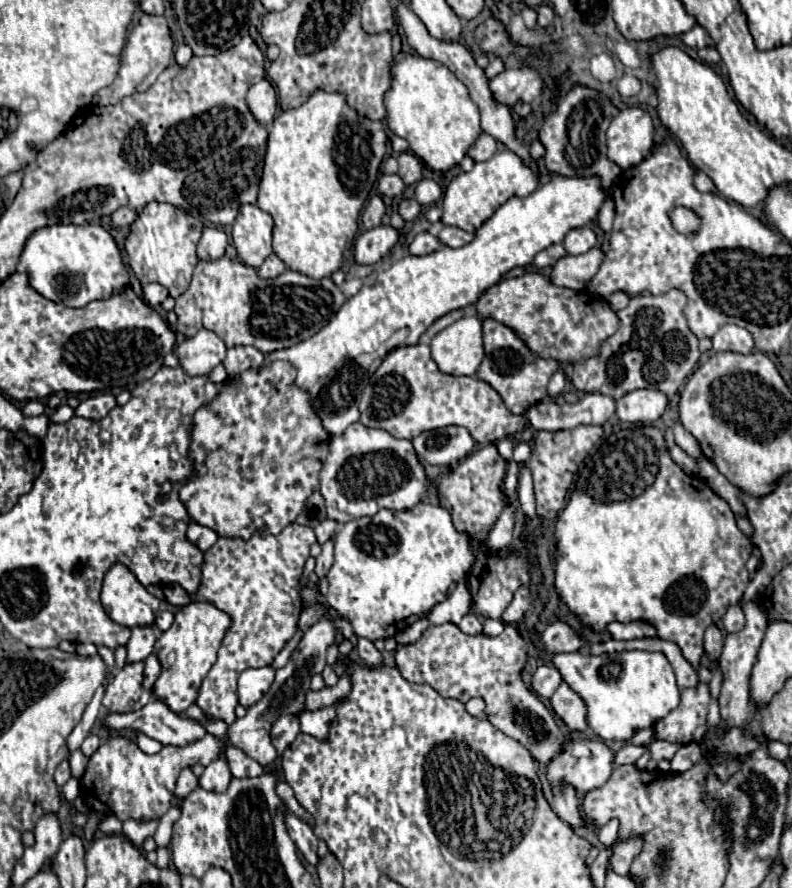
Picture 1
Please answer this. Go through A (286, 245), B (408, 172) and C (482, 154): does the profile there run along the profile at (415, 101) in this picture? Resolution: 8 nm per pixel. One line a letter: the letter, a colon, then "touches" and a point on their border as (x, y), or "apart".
A: touches (386, 127)
B: touches (416, 156)
C: touches (474, 143)

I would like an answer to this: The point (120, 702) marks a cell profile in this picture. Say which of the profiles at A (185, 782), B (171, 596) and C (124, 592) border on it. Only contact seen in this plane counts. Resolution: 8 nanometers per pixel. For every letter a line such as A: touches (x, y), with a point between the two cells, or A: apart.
A: apart
B: apart
C: apart

